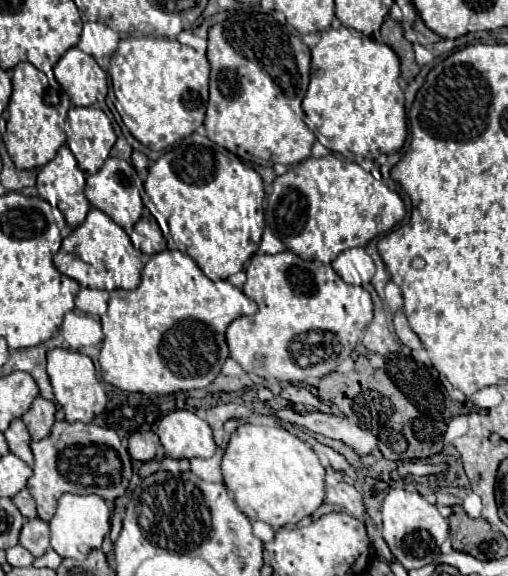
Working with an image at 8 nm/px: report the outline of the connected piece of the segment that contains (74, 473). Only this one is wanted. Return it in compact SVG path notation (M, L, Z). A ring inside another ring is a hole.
M54 423L52 433L40 441L30 443L34 453L34 475L28 479L28 491L36 499L38 517L50 521L56 513L56 501L62 493L100 495L114 501L124 495L132 477L132 459L122 447L116 431L92 423Z

